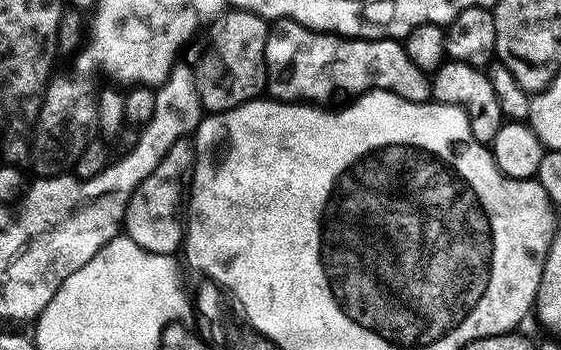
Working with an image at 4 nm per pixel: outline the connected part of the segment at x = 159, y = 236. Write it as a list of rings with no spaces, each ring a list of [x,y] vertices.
[[[190,138],[179,139],[157,169],[137,185],[123,218],[125,235],[149,253],[174,256],[180,250],[185,226],[185,188],[189,183],[191,168],[195,165],[195,145]]]

